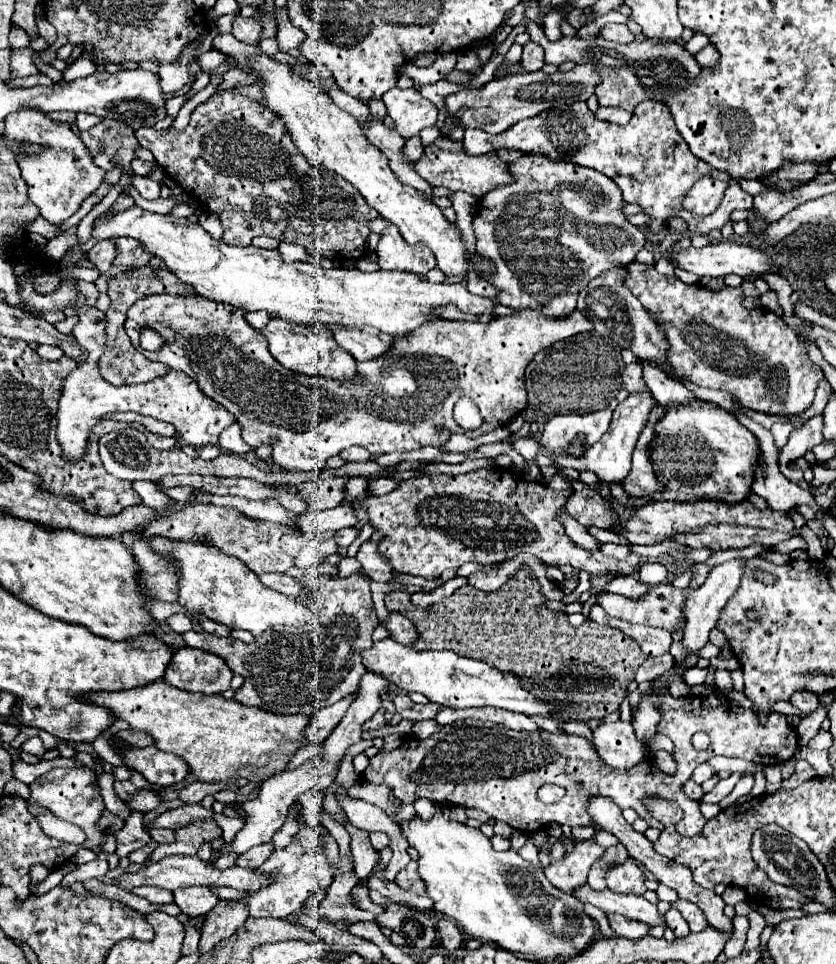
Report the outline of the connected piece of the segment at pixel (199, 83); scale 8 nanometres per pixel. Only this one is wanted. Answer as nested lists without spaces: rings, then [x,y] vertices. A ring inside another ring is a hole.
[[[198,72],[198,74],[196,74],[196,82],[194,82],[194,86],[192,86],[192,89],[185,94],[186,98],[192,98],[198,90],[206,88],[206,84],[210,84],[210,74],[206,74],[206,72]]]

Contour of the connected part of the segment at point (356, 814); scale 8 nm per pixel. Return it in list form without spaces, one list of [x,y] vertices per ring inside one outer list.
[[[346,790],[338,792],[338,802],[344,808],[350,824],[354,824],[356,828],[362,828],[366,832],[384,832],[390,838],[390,848],[392,848],[392,860],[384,870],[384,880],[394,882],[396,874],[410,862],[410,856],[406,854],[408,848],[408,840],[402,836],[400,826],[388,818],[380,808],[366,804],[364,800],[356,800],[356,798],[348,798],[344,796]]]

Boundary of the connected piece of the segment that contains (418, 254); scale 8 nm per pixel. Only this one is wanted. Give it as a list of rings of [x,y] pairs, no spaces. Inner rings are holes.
[[[392,224],[382,230],[376,254],[382,270],[408,270],[414,274],[426,274],[426,266],[430,264],[426,264],[422,258],[434,260],[434,267],[437,263],[433,253],[425,245],[410,246],[408,242],[404,242],[404,238],[400,238],[396,226]]]

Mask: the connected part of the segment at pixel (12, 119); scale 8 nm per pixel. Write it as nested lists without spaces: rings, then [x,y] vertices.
[[[20,108],[18,112],[12,112],[4,118],[4,138],[14,142],[18,148],[22,144],[38,144],[44,146],[38,154],[22,154],[16,152],[18,166],[22,170],[22,178],[28,184],[28,196],[38,206],[40,214],[60,226],[66,218],[70,218],[80,204],[102,184],[104,170],[96,168],[92,158],[88,158],[88,152],[84,150],[82,140],[78,134],[68,126],[68,122],[58,122],[48,118],[46,112],[36,108]]]

